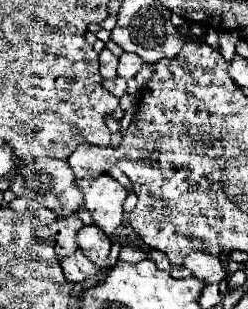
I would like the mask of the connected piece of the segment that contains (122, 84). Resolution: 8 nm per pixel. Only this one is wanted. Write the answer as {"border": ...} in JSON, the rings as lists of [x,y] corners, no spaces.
{"border":[[[119,76],[113,80],[103,80],[103,86],[115,96],[123,96],[127,92],[127,80],[121,80]]]}

